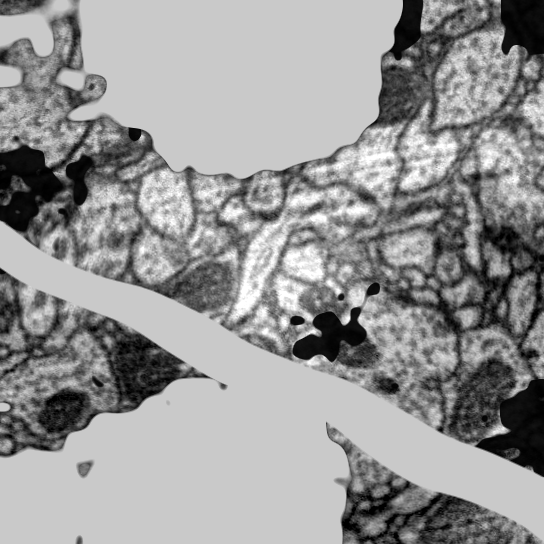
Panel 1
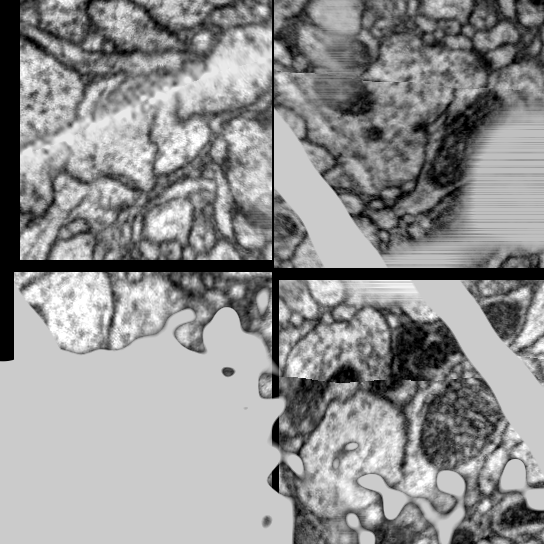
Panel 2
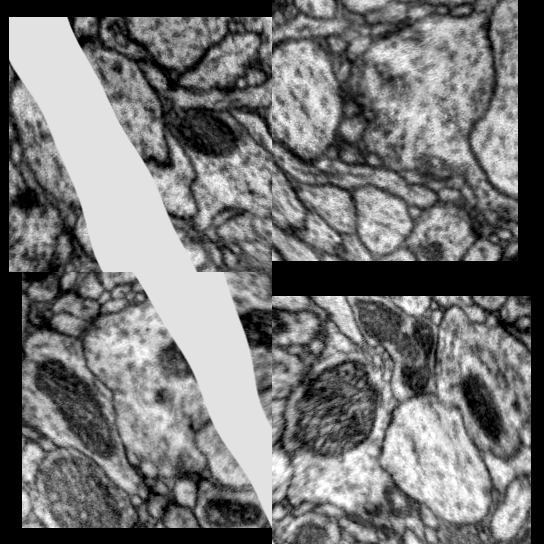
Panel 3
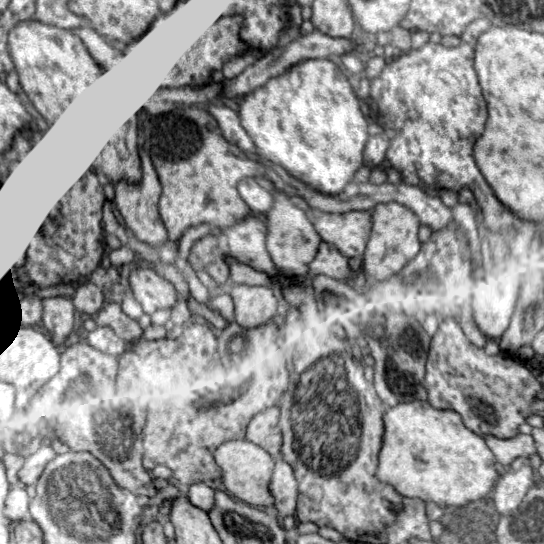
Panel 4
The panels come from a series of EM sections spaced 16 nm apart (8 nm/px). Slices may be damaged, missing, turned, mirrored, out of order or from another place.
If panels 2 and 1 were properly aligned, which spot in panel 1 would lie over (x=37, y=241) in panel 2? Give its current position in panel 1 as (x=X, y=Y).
(x=268, y=246)

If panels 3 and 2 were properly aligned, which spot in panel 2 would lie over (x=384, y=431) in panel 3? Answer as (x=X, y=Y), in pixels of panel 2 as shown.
(x=405, y=443)

